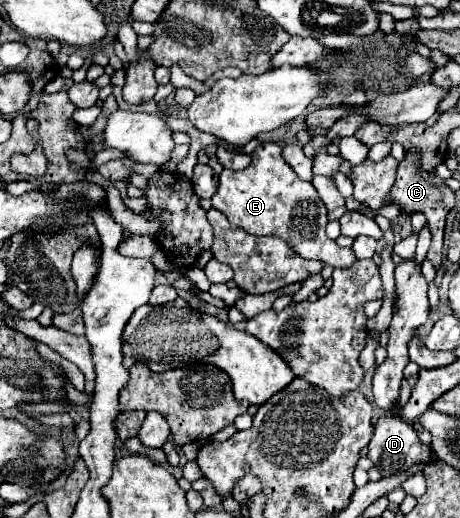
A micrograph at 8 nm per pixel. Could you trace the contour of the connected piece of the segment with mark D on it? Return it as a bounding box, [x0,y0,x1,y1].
[367,377,431,477]

